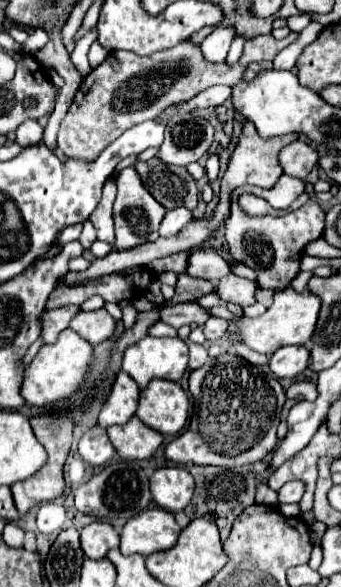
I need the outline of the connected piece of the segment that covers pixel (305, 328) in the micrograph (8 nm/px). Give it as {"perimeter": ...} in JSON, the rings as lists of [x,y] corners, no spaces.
{"perimeter":[[[287,285],[283,291],[277,291],[275,293],[271,307],[263,315],[259,315],[255,319],[245,317],[245,315],[235,317],[223,305],[211,307],[211,309],[208,308],[206,310],[213,316],[229,319],[231,321],[231,325],[229,325],[229,331],[231,333],[239,331],[241,333],[241,341],[245,345],[249,345],[251,349],[255,349],[255,351],[271,357],[279,347],[285,347],[285,345],[291,345],[291,343],[293,345],[309,343],[311,337],[313,337],[313,333],[315,333],[315,327],[317,327],[319,309],[321,309],[321,299],[315,293],[309,293],[307,289],[303,293],[297,293],[291,285]]]}

